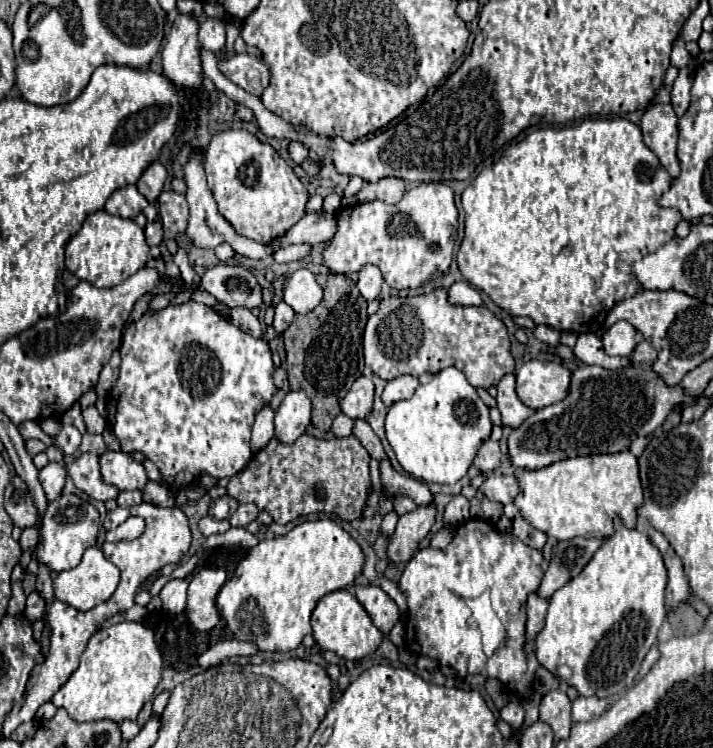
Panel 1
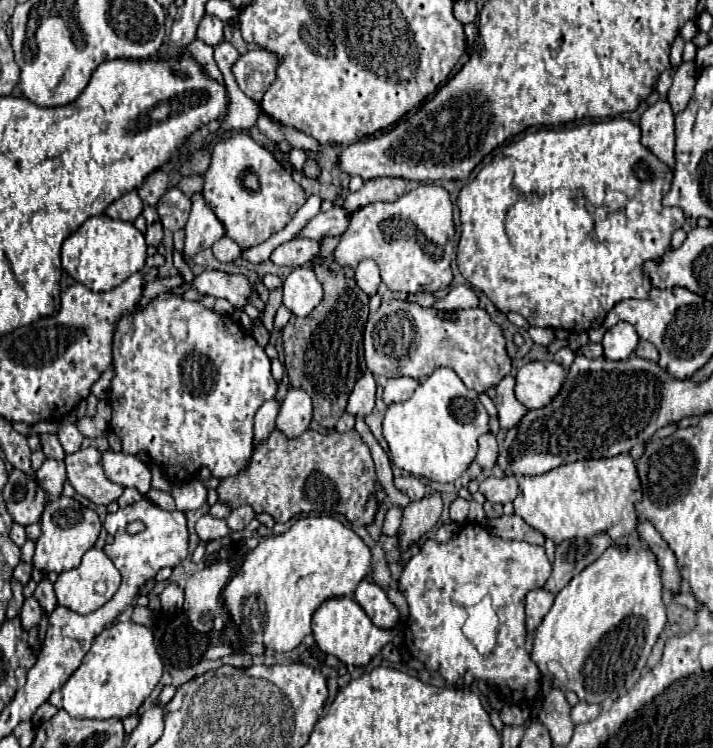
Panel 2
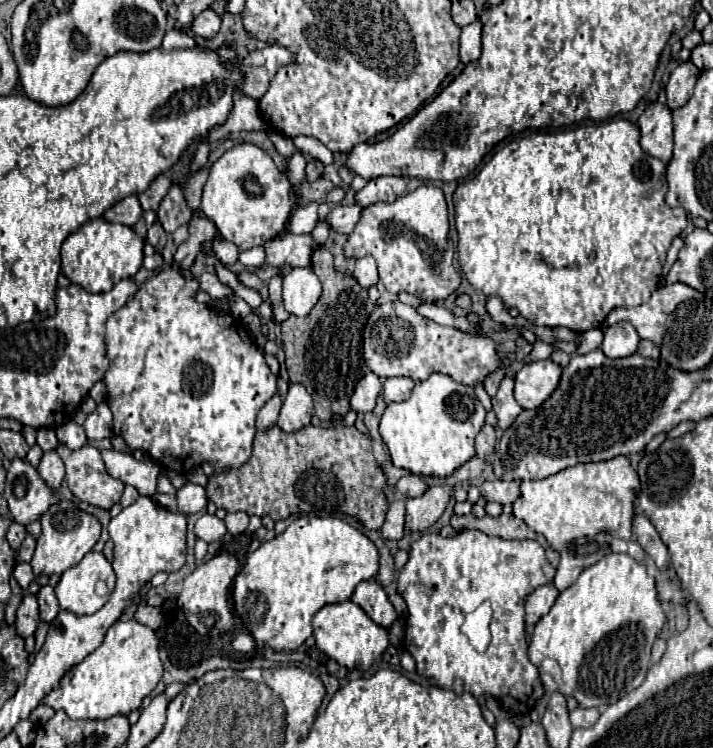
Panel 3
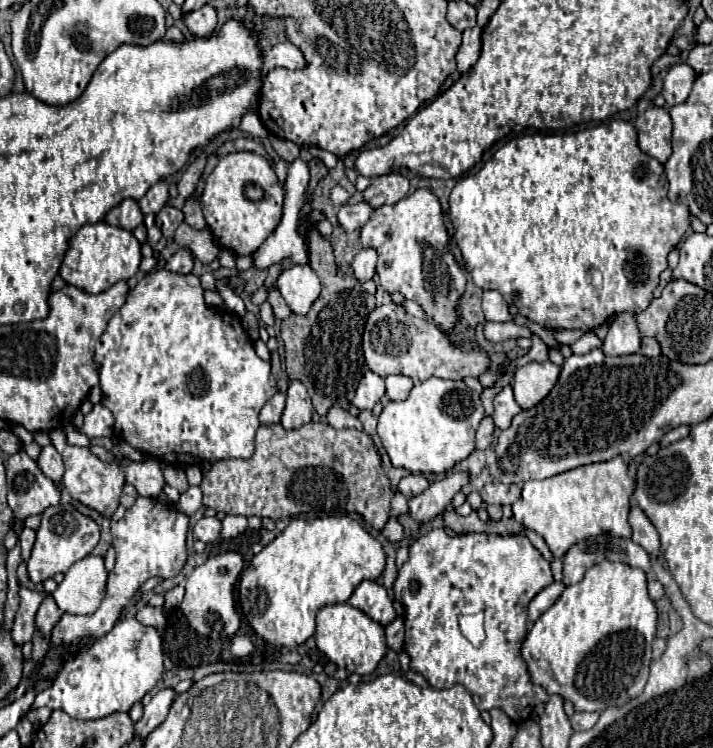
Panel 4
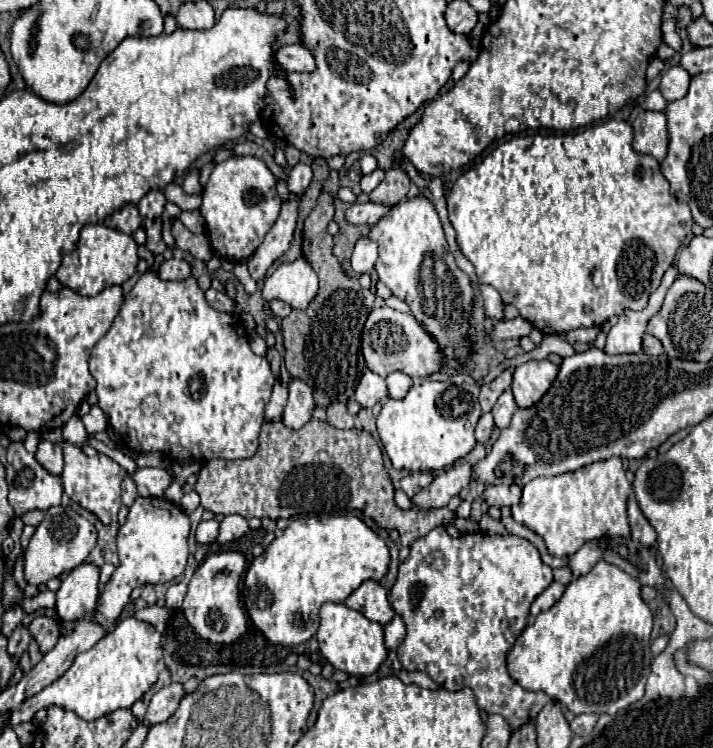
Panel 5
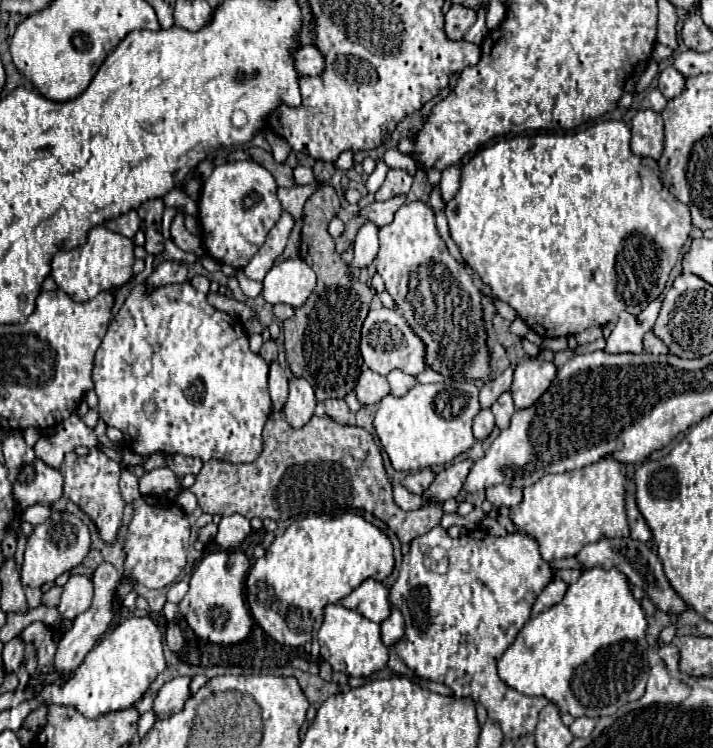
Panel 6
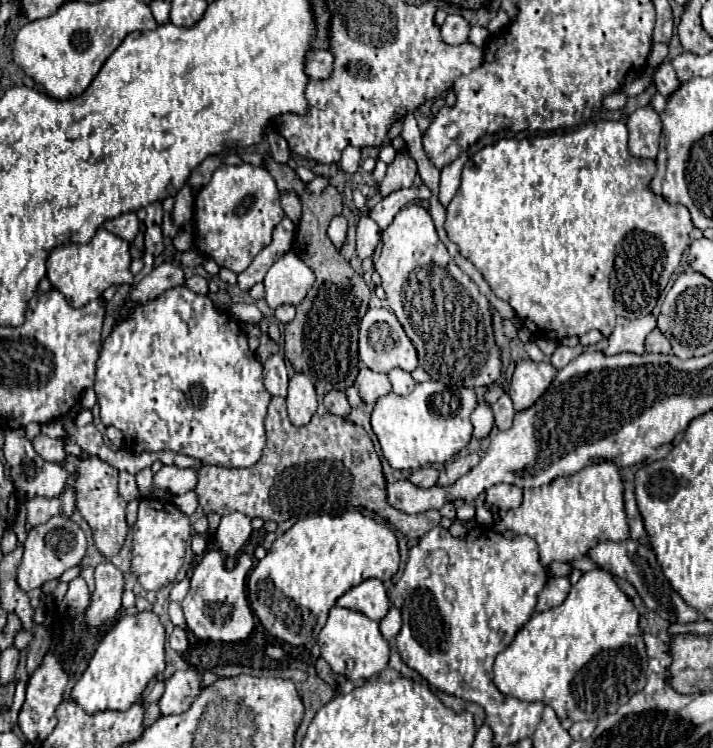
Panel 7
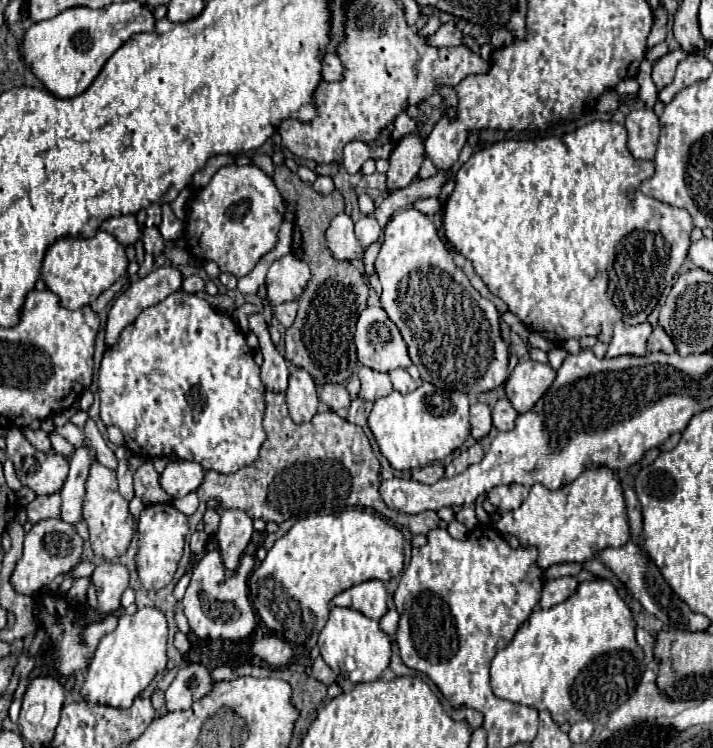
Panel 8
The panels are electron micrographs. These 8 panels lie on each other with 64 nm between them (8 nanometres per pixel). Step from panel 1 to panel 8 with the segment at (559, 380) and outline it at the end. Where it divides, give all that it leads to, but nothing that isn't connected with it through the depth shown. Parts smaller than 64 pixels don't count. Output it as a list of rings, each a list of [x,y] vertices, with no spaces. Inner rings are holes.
[[[528,356],[520,358],[506,382],[506,398],[512,402],[516,412],[528,412],[550,388],[554,376],[556,372],[550,364],[534,362]]]

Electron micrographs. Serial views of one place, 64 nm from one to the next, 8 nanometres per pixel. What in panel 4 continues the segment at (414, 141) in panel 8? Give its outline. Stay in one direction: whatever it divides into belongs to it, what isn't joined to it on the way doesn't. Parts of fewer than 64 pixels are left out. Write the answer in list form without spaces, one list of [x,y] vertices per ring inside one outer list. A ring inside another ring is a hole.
[[[390,174],[390,176],[378,176],[372,180],[372,184],[364,190],[364,202],[372,208],[378,208],[382,204],[396,204],[408,194],[408,178]]]

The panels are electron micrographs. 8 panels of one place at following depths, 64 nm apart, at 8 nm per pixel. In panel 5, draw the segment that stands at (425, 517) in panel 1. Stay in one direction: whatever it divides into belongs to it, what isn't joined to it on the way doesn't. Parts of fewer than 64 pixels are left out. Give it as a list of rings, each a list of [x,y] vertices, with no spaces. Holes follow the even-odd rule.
[[[456,462],[450,470],[436,476],[430,486],[426,486],[412,498],[414,508],[434,510],[448,506],[450,498],[456,496],[464,486],[468,486],[470,476],[472,476],[472,466],[466,462]]]

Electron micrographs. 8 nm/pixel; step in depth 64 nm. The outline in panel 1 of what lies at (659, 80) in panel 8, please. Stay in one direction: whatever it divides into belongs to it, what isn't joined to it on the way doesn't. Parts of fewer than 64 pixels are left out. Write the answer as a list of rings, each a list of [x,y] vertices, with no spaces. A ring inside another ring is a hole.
[[[682,68],[672,88],[672,106],[678,118],[684,116],[684,112],[690,106],[690,86],[692,86],[692,70]]]

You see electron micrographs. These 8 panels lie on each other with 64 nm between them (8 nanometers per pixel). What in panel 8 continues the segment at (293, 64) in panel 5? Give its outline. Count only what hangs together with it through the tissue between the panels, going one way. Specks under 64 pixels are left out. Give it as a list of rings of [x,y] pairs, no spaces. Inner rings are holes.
[[[326,52],[322,56],[322,72],[320,72],[322,80],[326,82],[336,82],[342,78],[342,64],[338,60],[338,56],[334,52]]]

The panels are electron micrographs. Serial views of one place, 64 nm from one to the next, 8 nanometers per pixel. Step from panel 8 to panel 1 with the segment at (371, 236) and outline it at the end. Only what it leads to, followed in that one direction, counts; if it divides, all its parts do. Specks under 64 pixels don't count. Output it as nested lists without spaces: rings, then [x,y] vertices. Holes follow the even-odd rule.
[[[366,264],[360,272],[358,272],[358,290],[362,294],[362,298],[366,298],[366,302],[378,300],[380,298],[380,286],[382,286],[382,274],[376,266]]]

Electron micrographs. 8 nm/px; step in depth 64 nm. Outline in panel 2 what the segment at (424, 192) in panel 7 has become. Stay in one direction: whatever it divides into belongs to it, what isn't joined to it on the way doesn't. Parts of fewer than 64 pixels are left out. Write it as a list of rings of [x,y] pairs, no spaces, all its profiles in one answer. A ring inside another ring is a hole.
[[[334,206],[330,212],[316,214],[298,234],[296,238],[310,238],[310,240],[324,240],[328,236],[340,236],[346,230],[346,220],[350,218],[350,212],[346,212],[340,206]]]

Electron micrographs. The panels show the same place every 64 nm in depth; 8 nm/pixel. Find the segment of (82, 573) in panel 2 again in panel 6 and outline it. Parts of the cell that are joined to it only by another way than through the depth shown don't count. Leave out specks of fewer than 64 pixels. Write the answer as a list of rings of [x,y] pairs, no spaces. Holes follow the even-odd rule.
[[[72,574],[62,588],[62,596],[58,604],[62,618],[74,620],[78,614],[86,612],[92,604],[92,596],[94,596],[92,578],[86,574]]]

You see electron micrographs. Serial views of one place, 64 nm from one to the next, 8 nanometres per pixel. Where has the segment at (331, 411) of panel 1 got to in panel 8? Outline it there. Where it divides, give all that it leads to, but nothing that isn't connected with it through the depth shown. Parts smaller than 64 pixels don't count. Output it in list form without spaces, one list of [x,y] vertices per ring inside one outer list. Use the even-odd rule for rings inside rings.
[[[274,166],[274,184],[280,190],[284,200],[296,202],[296,220],[294,220],[294,246],[292,254],[304,260],[310,270],[312,278],[310,284],[304,288],[302,296],[298,298],[298,316],[290,328],[286,328],[284,342],[286,354],[294,366],[304,368],[318,388],[324,384],[346,384],[348,378],[354,374],[356,362],[356,346],[354,346],[354,332],[356,320],[360,312],[366,308],[368,300],[368,286],[364,276],[358,268],[354,268],[346,260],[336,260],[326,246],[326,228],[330,220],[344,212],[344,198],[338,190],[332,194],[318,194],[310,184],[302,182],[294,172],[282,166]]]

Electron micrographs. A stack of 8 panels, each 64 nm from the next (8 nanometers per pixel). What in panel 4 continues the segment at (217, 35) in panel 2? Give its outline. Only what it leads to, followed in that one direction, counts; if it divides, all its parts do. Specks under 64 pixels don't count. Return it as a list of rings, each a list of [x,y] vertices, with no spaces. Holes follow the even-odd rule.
[[[210,4],[202,6],[198,12],[190,12],[190,16],[184,16],[184,22],[194,36],[210,36],[218,26],[216,10]]]

